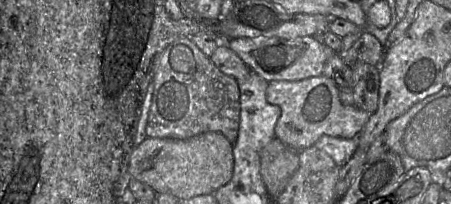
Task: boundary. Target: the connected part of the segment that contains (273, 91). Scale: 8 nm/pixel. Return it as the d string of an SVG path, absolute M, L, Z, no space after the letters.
M324 75L298 81L270 81L266 98L270 104L281 108L281 115L275 127L275 138L296 150L313 146L323 135L340 138L357 137L371 114L355 105L344 105L339 98L337 85Z

